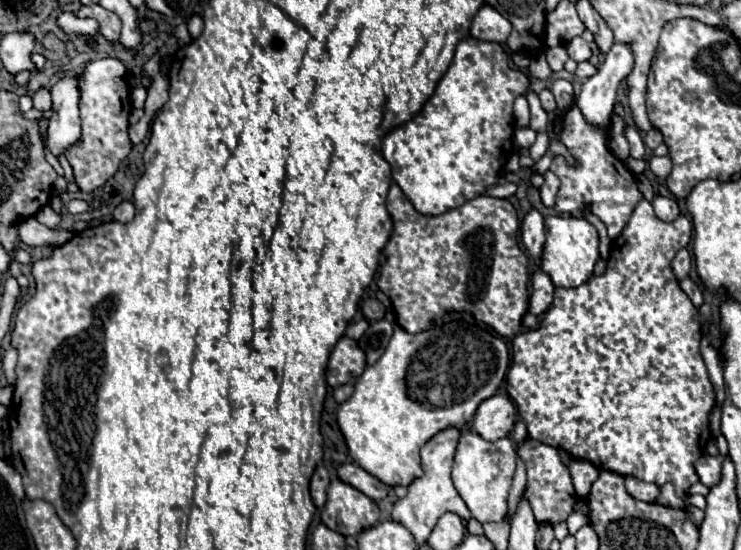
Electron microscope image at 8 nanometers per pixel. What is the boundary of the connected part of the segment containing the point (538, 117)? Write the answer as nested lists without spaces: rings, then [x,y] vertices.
[[[529,90],[527,94],[525,94],[525,98],[529,100],[529,106],[531,106],[531,130],[535,130],[535,132],[545,132],[547,130],[547,122],[549,122],[549,116],[547,116],[547,112],[543,110],[543,106],[541,106],[541,102],[539,102],[539,96],[533,92],[533,90]]]

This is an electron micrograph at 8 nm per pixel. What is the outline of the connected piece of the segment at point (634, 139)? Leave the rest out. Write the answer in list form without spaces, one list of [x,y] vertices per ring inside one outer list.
[[[627,126],[627,130],[625,130],[625,136],[627,136],[627,140],[629,140],[629,146],[631,146],[631,152],[629,152],[629,156],[631,156],[631,158],[643,158],[643,154],[645,154],[645,144],[643,144],[641,132],[639,132],[635,126]]]

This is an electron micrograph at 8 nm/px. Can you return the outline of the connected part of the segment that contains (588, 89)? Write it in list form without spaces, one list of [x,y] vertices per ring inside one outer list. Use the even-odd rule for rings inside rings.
[[[613,44],[603,66],[575,96],[575,106],[591,126],[609,126],[619,84],[633,70],[633,54],[625,44]]]

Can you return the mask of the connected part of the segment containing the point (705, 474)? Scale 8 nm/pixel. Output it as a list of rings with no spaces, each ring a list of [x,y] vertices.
[[[703,454],[699,460],[697,460],[697,464],[695,464],[695,468],[697,468],[697,474],[699,474],[699,478],[701,478],[701,482],[705,484],[705,486],[709,486],[709,488],[713,488],[719,480],[721,480],[721,464],[719,462],[723,462],[725,460],[725,456],[709,456],[709,454]]]

